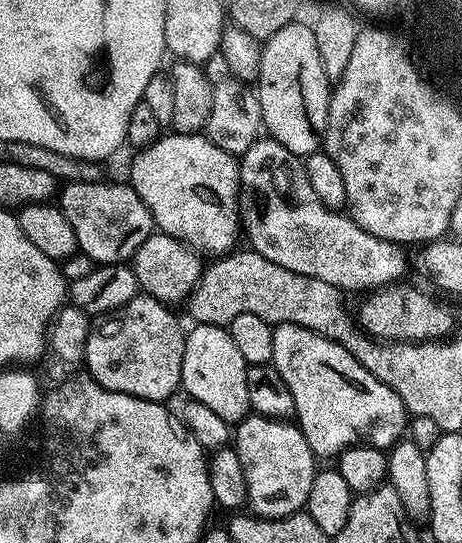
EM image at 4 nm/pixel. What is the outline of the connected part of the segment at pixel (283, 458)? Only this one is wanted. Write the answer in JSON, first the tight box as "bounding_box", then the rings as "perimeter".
{"bounding_box":[234,413,318,518],"perimeter":[[[249,413],[235,427],[234,449],[238,460],[242,460],[242,472],[246,472],[251,509],[259,517],[285,518],[301,513],[307,507],[310,484],[314,484],[318,469],[318,458],[312,453],[310,444],[306,444],[306,436],[299,425]]]}

